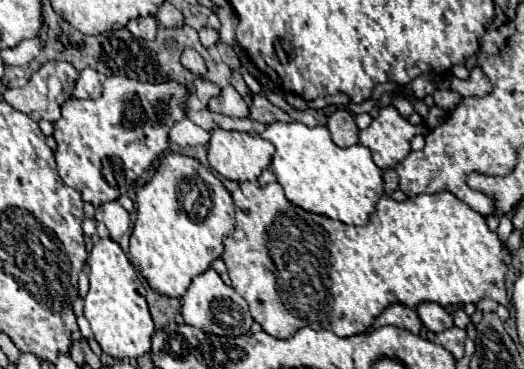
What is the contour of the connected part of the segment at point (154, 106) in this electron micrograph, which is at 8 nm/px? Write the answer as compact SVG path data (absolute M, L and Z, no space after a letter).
M111 75L103 81L103 93L97 99L67 99L61 105L61 119L55 121L55 161L59 177L65 185L77 189L83 201L93 203L95 207L115 201L121 191L129 189L129 185L151 167L153 159L163 155L169 145L169 131L175 123L185 119L185 103L189 101L191 91L185 85L179 85L173 79L165 79L161 83L141 83L129 77Z

